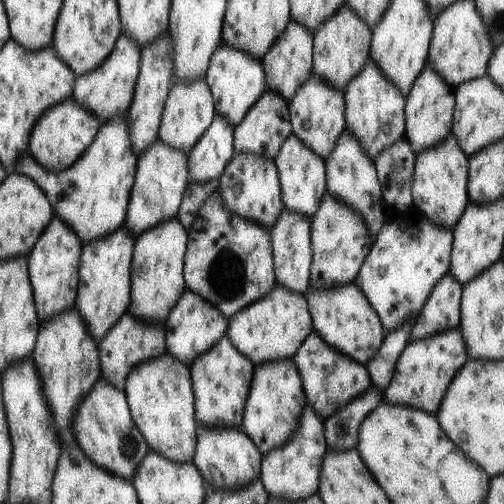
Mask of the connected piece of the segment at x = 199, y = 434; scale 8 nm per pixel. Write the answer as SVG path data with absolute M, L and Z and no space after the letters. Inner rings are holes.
M196 423L196 450L192 462L202 473L203 480L214 488L234 490L261 479L263 454L255 442L240 428L204 428Z

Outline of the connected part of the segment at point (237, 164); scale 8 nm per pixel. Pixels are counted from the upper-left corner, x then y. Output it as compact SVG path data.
M233 153L232 160L228 162L219 179L216 192L220 192L220 198L224 198L224 206L230 212L236 212L240 214L240 218L256 222L264 230L272 230L284 209L275 159L260 154Z

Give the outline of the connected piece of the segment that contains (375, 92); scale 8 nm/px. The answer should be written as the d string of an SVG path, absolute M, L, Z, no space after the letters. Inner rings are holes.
M368 57L360 74L348 82L344 100L345 129L348 130L348 134L352 134L352 138L358 138L368 158L376 160L384 148L390 148L403 137L406 126L404 114L406 98L402 96L402 92L396 88L394 82L388 82L384 72L376 66L376 62L372 62L372 58Z

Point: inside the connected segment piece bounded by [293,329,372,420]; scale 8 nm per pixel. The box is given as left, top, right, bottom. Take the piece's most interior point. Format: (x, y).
(330, 380)

